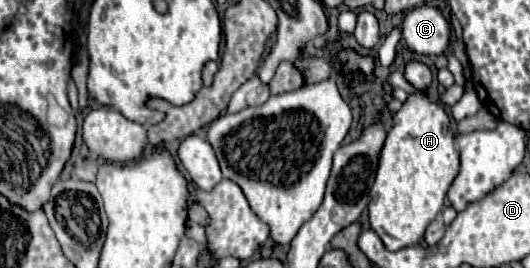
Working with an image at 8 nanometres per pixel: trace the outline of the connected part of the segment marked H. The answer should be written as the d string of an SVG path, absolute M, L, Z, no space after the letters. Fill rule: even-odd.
M408 60L404 66L404 78L416 88L416 94L408 94L402 108L392 118L394 124L384 140L384 150L380 150L380 162L372 188L374 192L368 204L370 226L388 250L420 244L426 226L440 214L446 192L460 168L450 118L428 94L432 84L430 68L418 60Z

